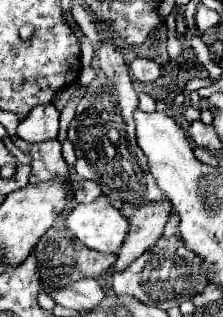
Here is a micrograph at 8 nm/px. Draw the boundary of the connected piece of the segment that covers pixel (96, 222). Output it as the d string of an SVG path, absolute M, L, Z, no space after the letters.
M106 195L92 203L76 205L66 217L66 227L90 249L116 253L128 235L128 219L112 207Z

